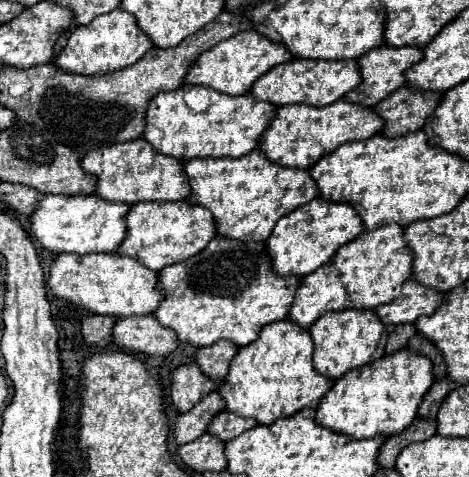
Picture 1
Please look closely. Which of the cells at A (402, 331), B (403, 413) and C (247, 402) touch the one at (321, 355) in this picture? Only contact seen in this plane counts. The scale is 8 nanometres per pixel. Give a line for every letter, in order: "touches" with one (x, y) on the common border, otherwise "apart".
A: touches (387, 338)
B: touches (359, 367)
C: touches (312, 357)

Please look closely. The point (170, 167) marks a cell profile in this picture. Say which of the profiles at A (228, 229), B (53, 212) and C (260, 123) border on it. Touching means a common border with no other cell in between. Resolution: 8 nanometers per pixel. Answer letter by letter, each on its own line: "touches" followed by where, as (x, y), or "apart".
A: touches (187, 179)
B: touches (112, 201)
C: touches (160, 151)

